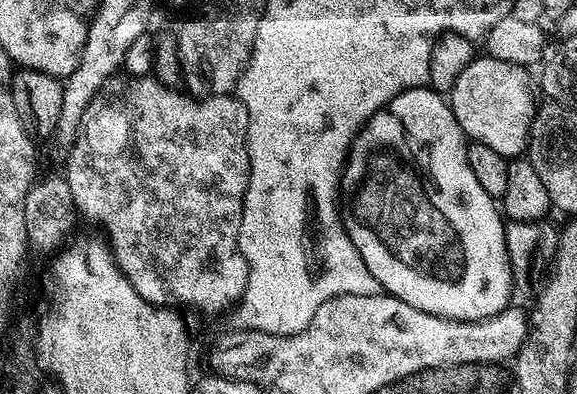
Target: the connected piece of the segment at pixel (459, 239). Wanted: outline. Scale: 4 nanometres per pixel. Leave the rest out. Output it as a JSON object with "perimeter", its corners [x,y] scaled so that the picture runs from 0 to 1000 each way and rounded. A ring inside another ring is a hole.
{"perimeter":[[[745,218],[712,221],[698,231],[681,256],[662,272],[633,322],[615,345],[601,386],[601,409],[594,416],[594,439],[584,467],[584,505],[591,518],[591,563],[605,612],[626,647],[626,662],[640,683],[640,693],[657,716],[659,731],[669,746],[702,764],[702,774],[716,774],[716,784],[730,784],[737,794],[750,794],[773,810],[839,810],[854,805],[863,789],[875,787],[886,766],[887,701],[879,660],[875,556],[861,523],[860,508],[841,485],[839,472],[827,459],[825,442],[813,424],[809,373],[813,355],[802,340],[799,317],[792,317],[792,297],[785,297],[782,264]]]}

